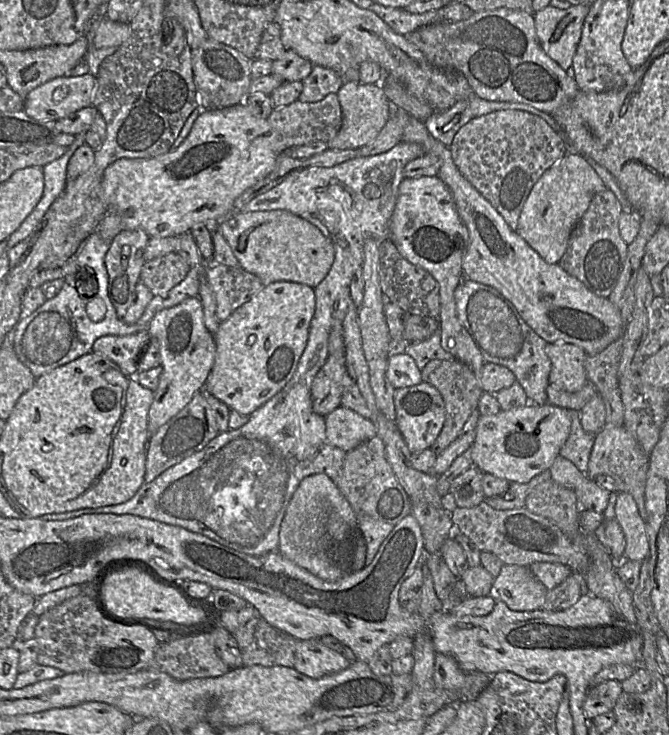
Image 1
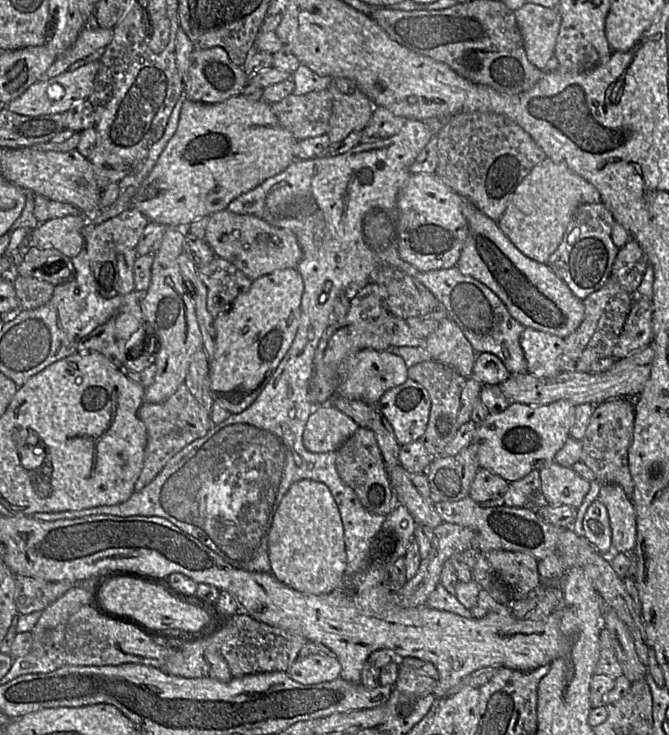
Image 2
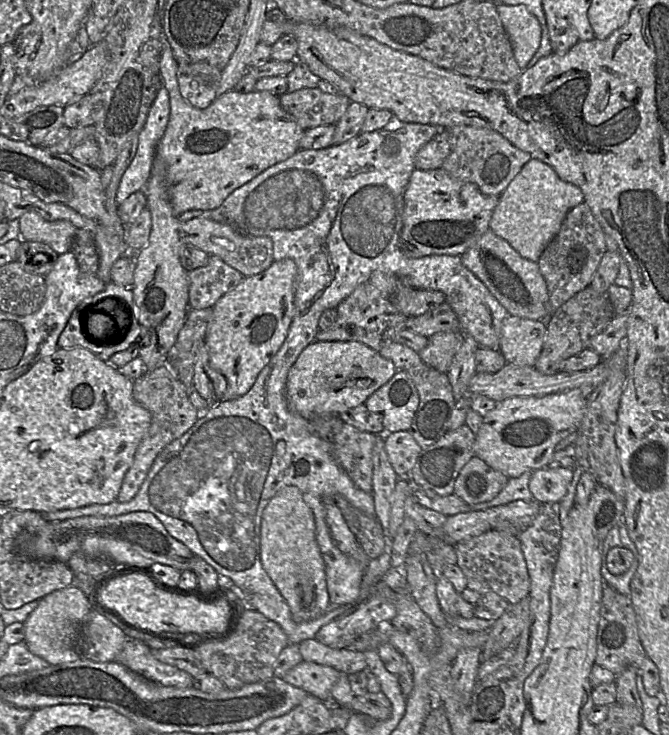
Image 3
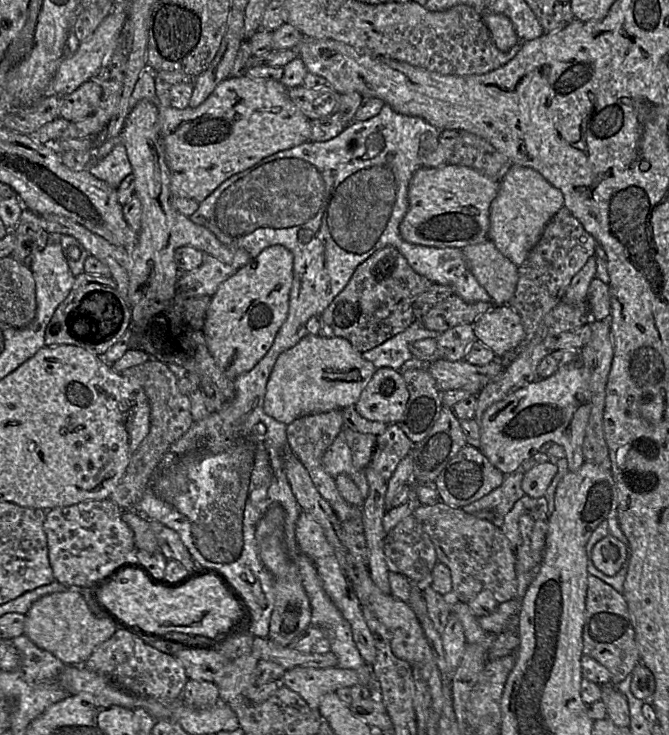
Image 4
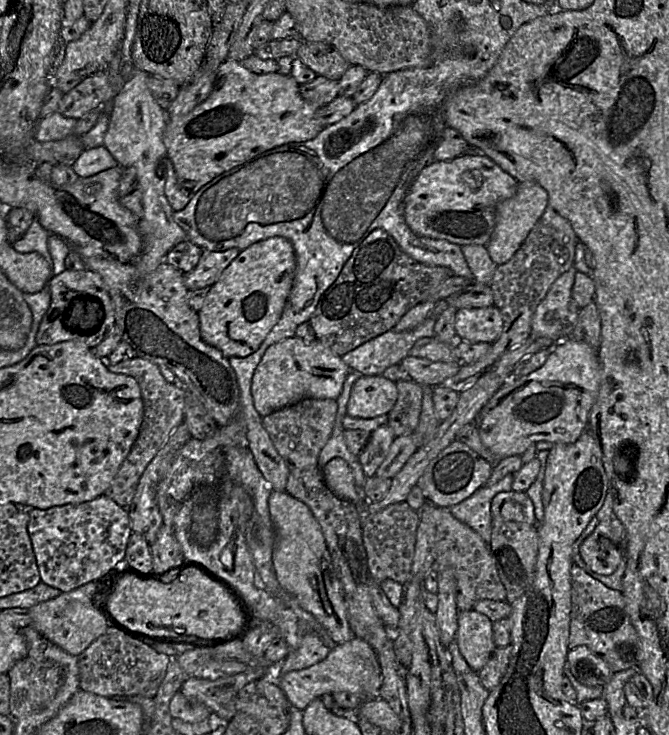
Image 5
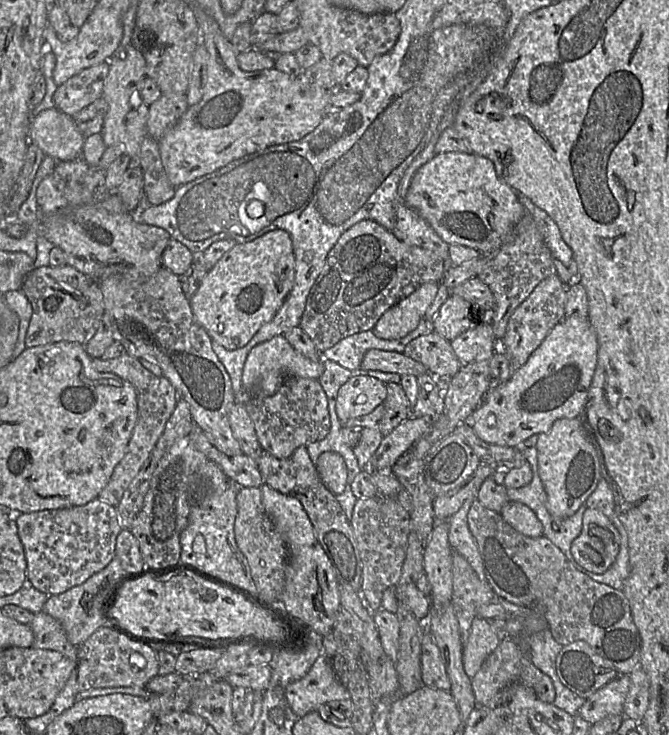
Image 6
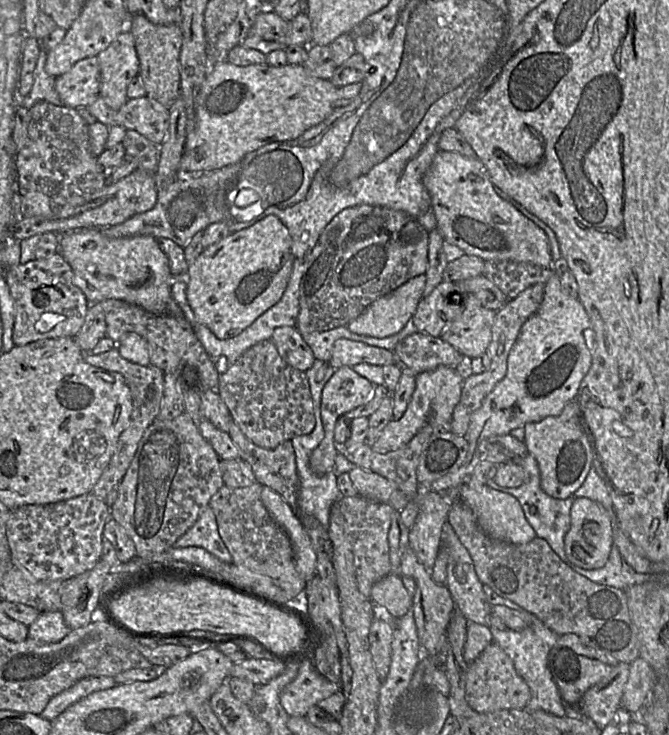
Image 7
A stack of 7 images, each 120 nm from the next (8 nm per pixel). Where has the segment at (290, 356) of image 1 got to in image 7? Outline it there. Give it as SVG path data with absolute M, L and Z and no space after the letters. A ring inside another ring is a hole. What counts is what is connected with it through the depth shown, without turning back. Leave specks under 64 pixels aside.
M268 215L202 251L188 267L187 302L197 321L218 339L234 338L281 299L292 267L289 231L278 217Z

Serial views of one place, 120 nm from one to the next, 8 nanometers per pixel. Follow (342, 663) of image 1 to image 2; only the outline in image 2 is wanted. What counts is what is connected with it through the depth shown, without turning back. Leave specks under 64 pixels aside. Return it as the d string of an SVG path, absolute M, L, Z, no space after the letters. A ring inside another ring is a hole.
M311 654L298 659L286 672L301 684L319 684L340 677L341 664L334 655Z

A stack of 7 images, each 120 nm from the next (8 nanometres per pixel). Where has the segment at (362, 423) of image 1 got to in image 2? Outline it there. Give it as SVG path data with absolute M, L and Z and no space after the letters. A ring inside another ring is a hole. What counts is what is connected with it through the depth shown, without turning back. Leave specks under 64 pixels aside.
M332 404L314 405L302 441L314 453L336 452L359 426Z

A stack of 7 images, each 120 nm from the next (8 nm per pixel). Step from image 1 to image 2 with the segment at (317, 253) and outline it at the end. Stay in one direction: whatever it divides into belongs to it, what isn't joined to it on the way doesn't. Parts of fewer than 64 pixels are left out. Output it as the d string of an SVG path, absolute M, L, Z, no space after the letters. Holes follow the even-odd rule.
M228 210L209 217L204 240L216 257L227 260L251 280L287 268L296 269L303 257L297 238L290 230L275 227L256 216Z

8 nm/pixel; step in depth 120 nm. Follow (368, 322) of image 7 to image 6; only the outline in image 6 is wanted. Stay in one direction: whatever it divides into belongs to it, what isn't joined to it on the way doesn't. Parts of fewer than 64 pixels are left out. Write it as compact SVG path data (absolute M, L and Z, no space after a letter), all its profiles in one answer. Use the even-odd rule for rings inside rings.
M425 283L388 309L374 326L374 335L384 340L397 340L415 330L431 306L438 292L438 285Z

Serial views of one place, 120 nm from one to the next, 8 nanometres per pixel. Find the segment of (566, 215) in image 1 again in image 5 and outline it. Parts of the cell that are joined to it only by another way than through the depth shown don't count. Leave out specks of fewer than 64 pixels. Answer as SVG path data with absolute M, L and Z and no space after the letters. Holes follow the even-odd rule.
M536 182L517 183L516 193L497 205L496 225L490 241L486 244L487 251L496 265L506 263L515 254L547 207L548 194Z

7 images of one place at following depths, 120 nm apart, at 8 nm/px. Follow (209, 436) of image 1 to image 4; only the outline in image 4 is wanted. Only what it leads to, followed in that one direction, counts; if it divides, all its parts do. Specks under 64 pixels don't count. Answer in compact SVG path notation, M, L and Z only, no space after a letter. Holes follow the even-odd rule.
M156 359L123 370L120 374L136 379L142 386L150 403L150 430L132 455L125 474L109 499L121 509L130 509L141 500L147 483L156 466L170 446L180 439L194 424L189 397L178 388L178 379L167 364Z

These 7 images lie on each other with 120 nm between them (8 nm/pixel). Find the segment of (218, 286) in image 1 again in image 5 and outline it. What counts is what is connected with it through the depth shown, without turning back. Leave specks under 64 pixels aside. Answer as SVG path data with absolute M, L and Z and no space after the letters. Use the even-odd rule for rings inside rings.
M235 248L220 252L204 252L197 266L184 274L186 288L188 290L210 288L239 252Z

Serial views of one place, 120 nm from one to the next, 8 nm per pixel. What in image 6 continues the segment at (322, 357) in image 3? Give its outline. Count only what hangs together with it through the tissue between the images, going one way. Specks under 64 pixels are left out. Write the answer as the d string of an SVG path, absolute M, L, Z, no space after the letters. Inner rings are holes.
M276 336L253 347L243 369L243 386L249 394L257 397L274 395L287 378L310 378L318 380L324 372L324 359L312 360L296 351L284 336Z

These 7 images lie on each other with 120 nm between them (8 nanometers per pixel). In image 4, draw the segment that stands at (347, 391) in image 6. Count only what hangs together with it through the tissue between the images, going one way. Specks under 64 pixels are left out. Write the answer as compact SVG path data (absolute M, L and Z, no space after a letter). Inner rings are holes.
M377 369L353 406L370 421L397 424L403 418L409 392L400 371Z

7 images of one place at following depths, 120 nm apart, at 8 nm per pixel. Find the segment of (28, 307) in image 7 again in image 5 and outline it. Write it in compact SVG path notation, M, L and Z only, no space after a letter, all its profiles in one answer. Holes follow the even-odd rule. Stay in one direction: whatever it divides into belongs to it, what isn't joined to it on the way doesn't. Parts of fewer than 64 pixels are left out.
M87 269L65 270L53 275L47 287L50 290L51 303L36 335L37 346L76 341L93 349L105 338L115 333L114 305L99 274Z

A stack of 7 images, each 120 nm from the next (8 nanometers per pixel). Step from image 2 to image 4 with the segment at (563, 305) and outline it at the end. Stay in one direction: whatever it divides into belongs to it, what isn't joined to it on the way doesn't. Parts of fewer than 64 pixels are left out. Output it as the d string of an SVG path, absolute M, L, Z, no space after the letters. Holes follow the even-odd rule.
M490 239L466 246L463 253L471 273L495 306L508 305L515 293L518 266L506 258Z

